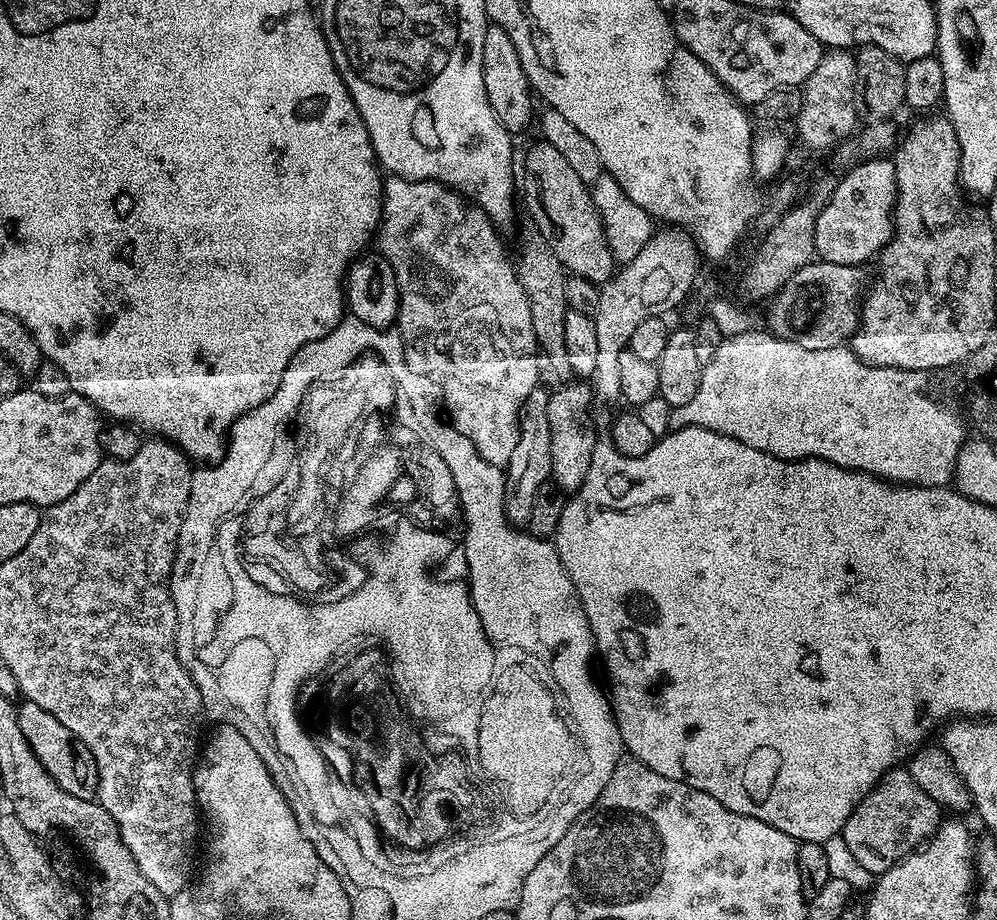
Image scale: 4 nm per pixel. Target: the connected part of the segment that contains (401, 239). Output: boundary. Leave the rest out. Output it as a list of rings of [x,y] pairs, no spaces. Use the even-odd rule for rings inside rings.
[[[389,175],[384,180],[384,204],[380,208],[378,252],[386,258],[386,262],[390,262],[394,270],[394,278],[398,282],[400,312],[396,315],[396,324],[398,338],[404,344],[404,360],[410,366],[410,370],[418,370],[418,374],[426,374],[426,378],[430,378],[440,387],[442,404],[452,427],[466,434],[470,442],[474,442],[474,450],[478,450],[478,454],[486,458],[486,462],[503,469],[510,462],[510,454],[514,454],[514,445],[518,442],[522,406],[530,390],[534,390],[541,383],[542,360],[538,355],[534,338],[534,322],[530,322],[530,302],[526,302],[526,294],[516,276],[513,257],[511,255],[508,257],[508,252],[504,249],[504,244],[496,232],[498,232],[497,227],[478,205],[465,200],[459,192],[455,192],[453,188],[448,188],[445,184],[438,184],[435,180],[403,180],[402,177],[393,175]]]

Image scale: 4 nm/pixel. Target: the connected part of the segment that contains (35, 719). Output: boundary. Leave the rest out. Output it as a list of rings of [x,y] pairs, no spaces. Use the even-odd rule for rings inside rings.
[[[24,700],[16,709],[16,717],[18,726],[22,726],[26,742],[30,742],[30,750],[34,750],[38,762],[46,766],[46,774],[50,774],[50,778],[54,778],[54,782],[58,782],[58,786],[62,786],[66,794],[74,794],[74,798],[96,800],[98,766],[90,750],[70,730],[66,730],[66,726],[62,726],[62,722],[58,722],[58,718],[50,714],[50,710],[42,710],[42,706],[34,702]]]

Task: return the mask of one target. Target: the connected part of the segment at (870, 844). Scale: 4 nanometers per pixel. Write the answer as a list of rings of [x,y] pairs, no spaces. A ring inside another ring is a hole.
[[[897,766],[880,779],[862,802],[858,802],[850,818],[846,818],[842,835],[858,863],[866,866],[868,872],[879,874],[893,868],[903,856],[916,851],[936,833],[941,823],[940,804],[934,802],[934,798],[930,798],[914,778],[910,778],[907,767]]]

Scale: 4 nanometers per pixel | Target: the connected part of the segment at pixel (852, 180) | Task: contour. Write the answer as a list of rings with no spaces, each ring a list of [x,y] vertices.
[[[864,158],[857,168],[852,168],[844,177],[836,180],[836,189],[828,199],[824,209],[818,214],[814,226],[814,242],[816,243],[816,256],[826,262],[839,264],[867,265],[867,260],[877,255],[892,236],[892,225],[896,210],[896,166],[888,158]]]

